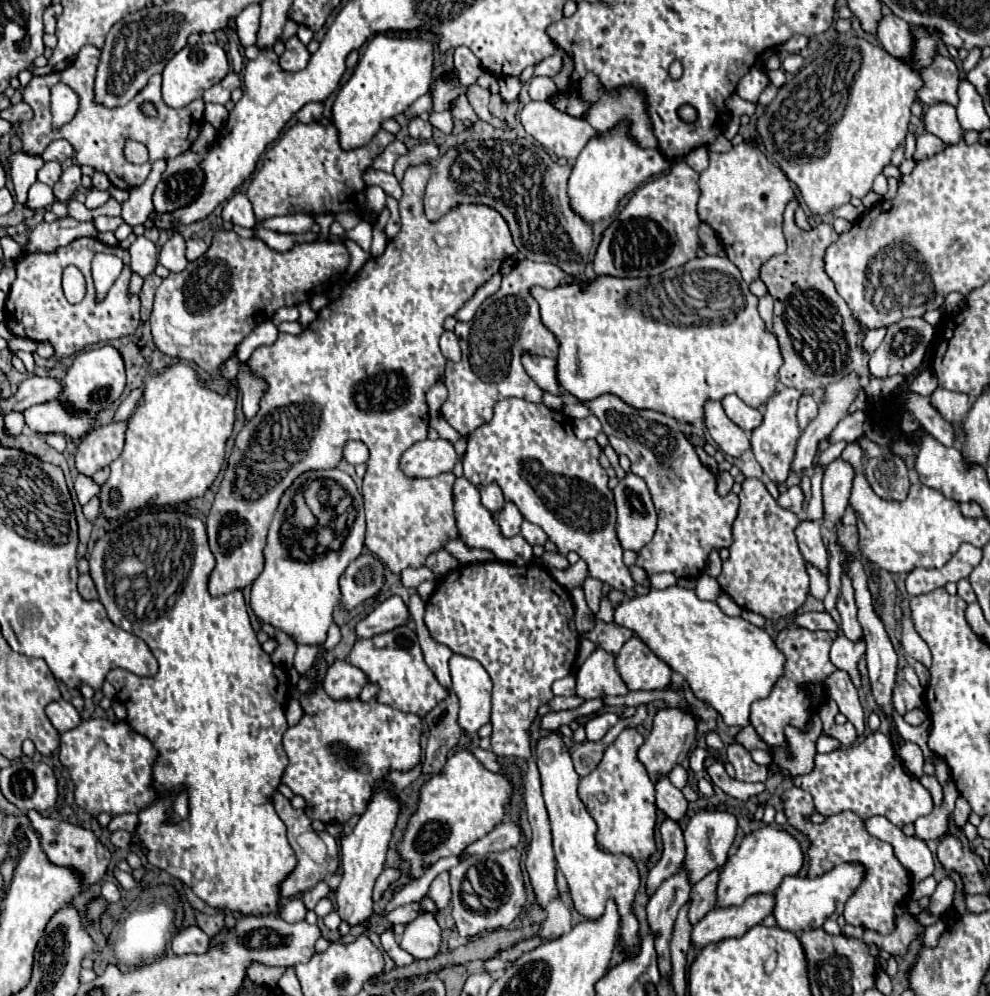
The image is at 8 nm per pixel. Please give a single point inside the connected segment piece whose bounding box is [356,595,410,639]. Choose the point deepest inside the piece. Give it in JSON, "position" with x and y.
{"position":[392,613]}

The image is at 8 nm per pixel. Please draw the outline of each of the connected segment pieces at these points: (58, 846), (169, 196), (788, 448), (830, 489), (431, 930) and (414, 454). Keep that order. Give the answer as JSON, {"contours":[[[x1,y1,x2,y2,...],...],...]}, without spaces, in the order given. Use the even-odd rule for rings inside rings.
{"contours":[[[28,811,28,817,32,821,32,827,36,829,36,833,42,839,42,849,48,855,48,859,56,865,70,865,74,869,78,869,82,873,84,885,94,885,96,881,102,879,102,875,106,873,108,861,110,861,110,851,98,841,98,837,94,835,92,829,86,829,82,825,72,825,66,821,58,821,58,819,50,819,50,817,42,817,38,811]],[[192,149,166,161,166,171,162,173,162,179,154,191,156,211,174,211,188,205,198,195,202,187,200,161,202,155,192,153]],[[778,387,776,393,764,403,762,425,756,427,752,431,752,437,750,437,752,453,754,453,756,461,762,465,764,473,776,483,786,481,786,477,790,473,790,463,794,457,794,447,796,447,796,441,800,437,800,429,798,429,798,421,796,421,798,397,800,397,800,391,790,389,790,387]],[[836,459,826,467,824,479,822,479,822,497,824,497,822,523,824,527,834,529,836,521,842,521,846,505,848,505,850,489,852,489,852,479,854,479,852,467,842,459]],[[430,913,416,917,412,923,408,923,400,945,416,959,434,957,440,949,440,927,436,919]],[[424,439,414,443,400,461,402,471,408,477,436,477,440,473,452,471,460,461,454,445,446,439]]]}

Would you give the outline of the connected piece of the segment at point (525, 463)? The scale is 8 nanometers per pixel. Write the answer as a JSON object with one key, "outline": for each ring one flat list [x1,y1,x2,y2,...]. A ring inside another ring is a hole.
{"outline":[[512,397,512,399,498,401,496,407,494,407,494,417,492,417,492,421,490,421,488,425,480,425,480,429,476,429,476,431,470,435,468,451,464,453,464,461,462,461,462,463,464,463,464,477,466,477,470,483,474,483,476,487,478,487,478,485,492,485,492,483,496,483,496,485,502,489,504,499,506,499,506,501,512,501,512,503,520,509,520,513,524,515,524,519,528,519,530,523,534,523,534,525,538,525,538,527,544,529,544,533,550,537,550,541,556,543,560,555,566,557,570,551,578,553,580,559,584,559,584,561,588,563,588,573,590,573,590,577,596,577,596,579,600,579,602,583,608,583,610,587,624,591,628,597,634,597,634,585,636,585,636,583,632,581,630,571,628,571,628,567,626,567,624,561,622,561,622,547,620,547,620,541,618,541,618,537,616,537,616,505,614,505,612,491,608,489,608,475,606,475,606,469,604,469,604,467,600,465,600,461,598,461,600,453,602,453,602,449,600,449,600,445,596,443,596,439,580,441,580,439,574,435,572,419,568,421,566,417,556,415,556,411,550,411,544,403,530,403,530,401]]}

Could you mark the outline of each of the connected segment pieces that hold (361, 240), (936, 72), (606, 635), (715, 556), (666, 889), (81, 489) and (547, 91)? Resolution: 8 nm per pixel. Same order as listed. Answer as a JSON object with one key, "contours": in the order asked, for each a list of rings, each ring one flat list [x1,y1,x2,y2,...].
{"contours":[[[362,219,354,229,348,231,348,237,352,241,356,241,368,253,370,251,370,243,372,243,372,225]],[[936,55,932,65,922,71,924,87,918,91,918,99,926,105,936,105,936,103,958,103,958,83,960,83,960,73,958,67,954,65,952,59]],[[596,621,594,627,586,633,582,633,584,639,590,639,592,643,600,645,608,653,619,653,620,649,634,633,620,627,615,623,602,623,602,621]],[[714,549,708,558,708,575,712,575,712,577,716,577,718,573,720,573,720,569,722,569,722,559,719,555,719,550]],[[680,869,674,873,670,879,666,879,656,893,650,897,648,903,648,923,650,931,656,933,656,951,658,951,658,963,660,963,660,973,662,977,670,975,670,937,672,937,672,927,676,921,678,909,688,901,688,893,692,891,692,885,688,885,688,873]],[[78,475,76,477,76,481,74,481,74,489,76,489,76,495,78,495,78,501,84,505,84,503,88,503,92,497,96,497,98,495,98,483,92,479,92,477,88,477,88,475]],[[534,77,530,83,530,97,540,97,540,101,545,101,557,93,558,89,550,77]]]}

